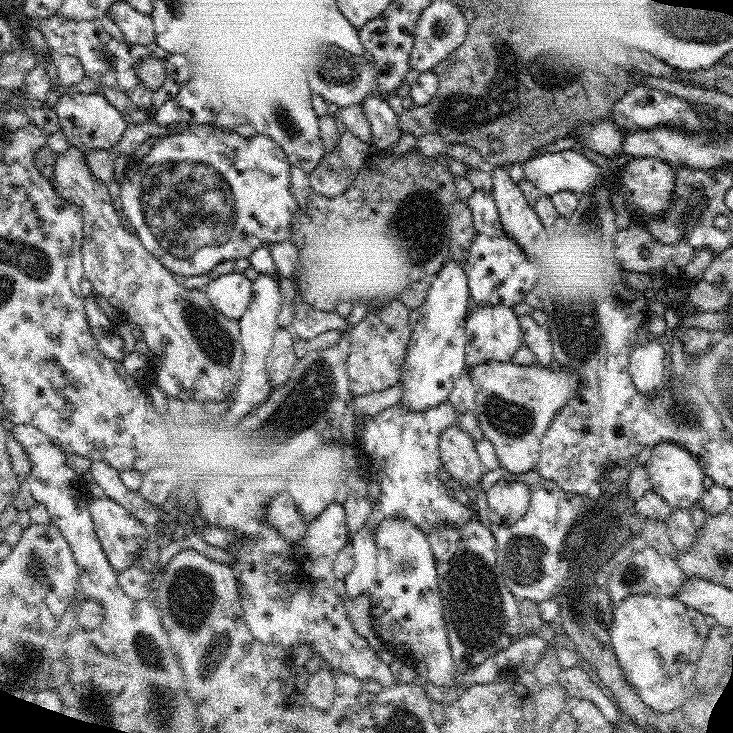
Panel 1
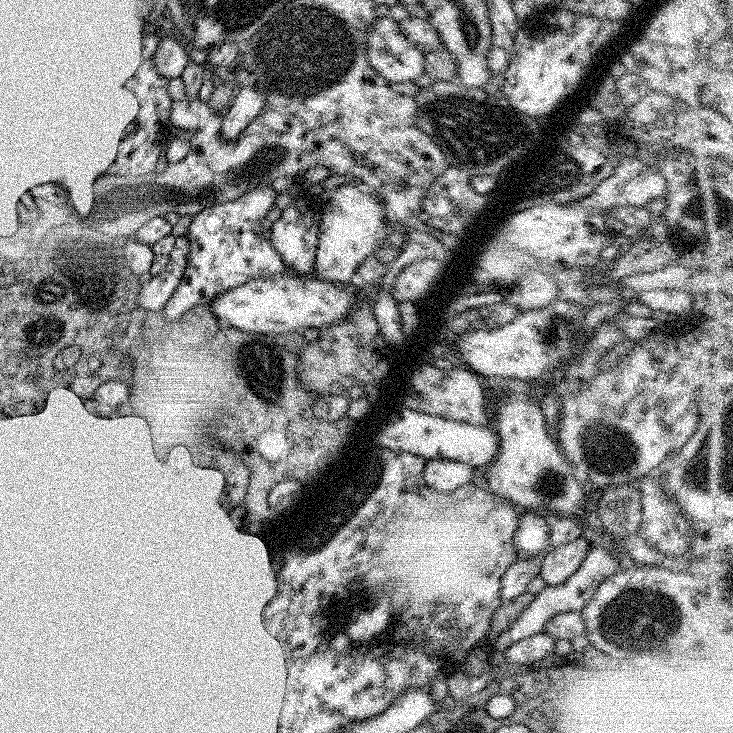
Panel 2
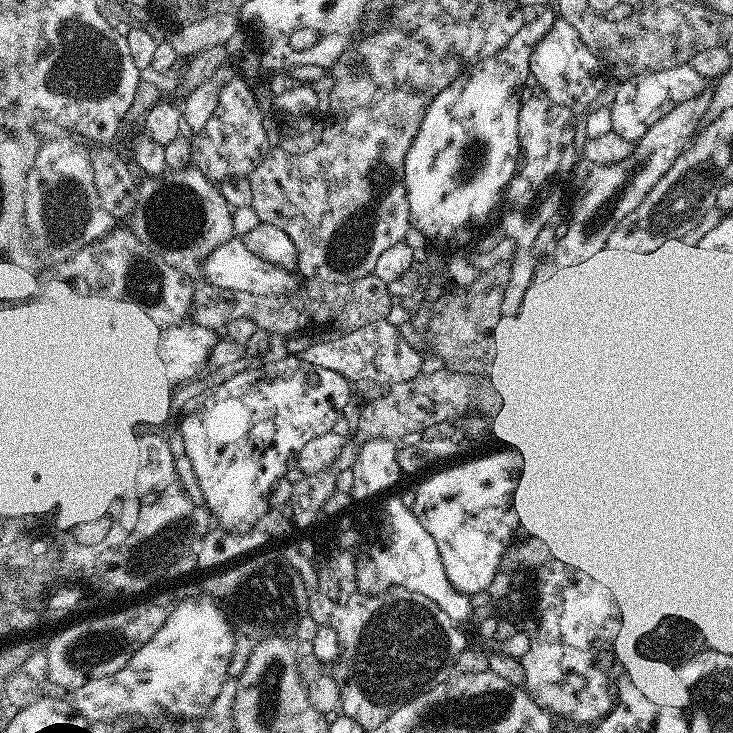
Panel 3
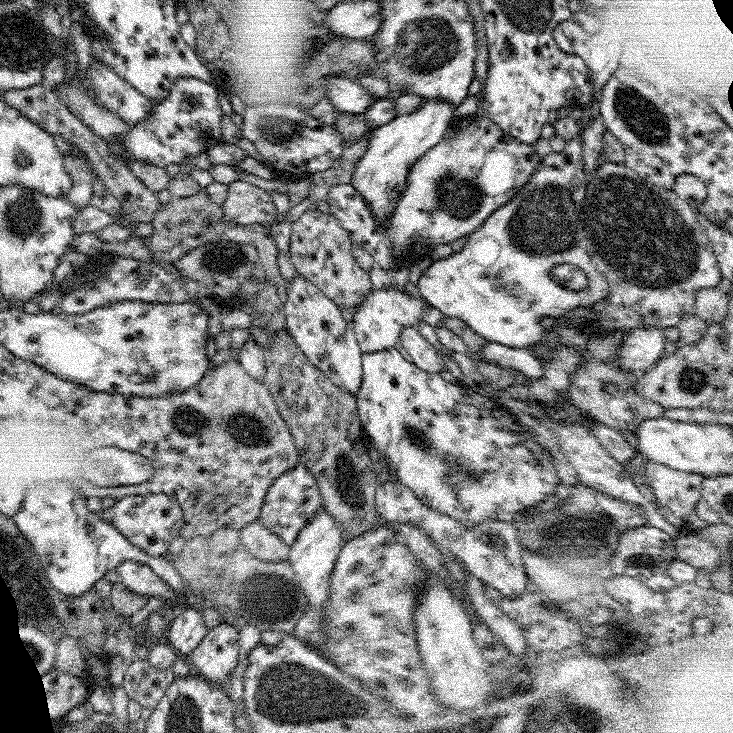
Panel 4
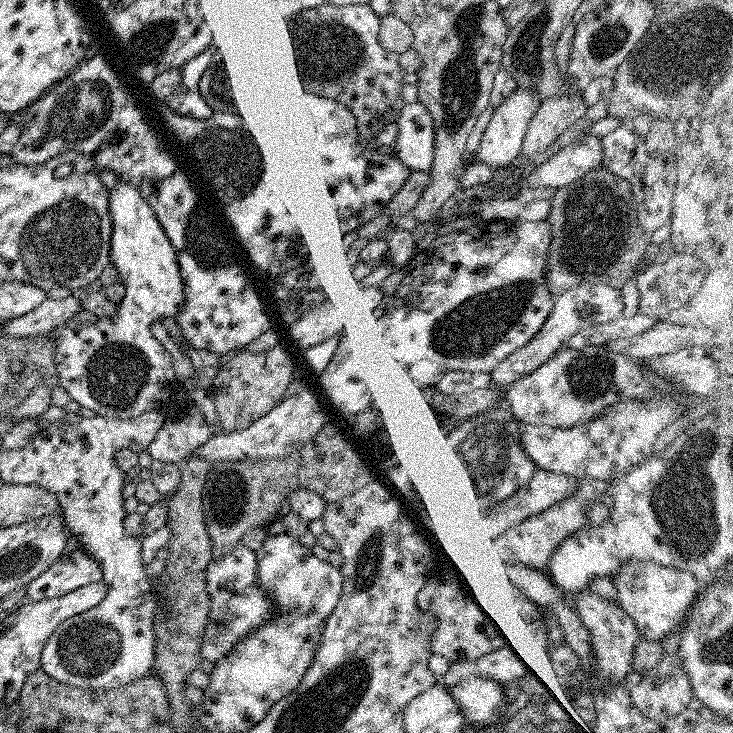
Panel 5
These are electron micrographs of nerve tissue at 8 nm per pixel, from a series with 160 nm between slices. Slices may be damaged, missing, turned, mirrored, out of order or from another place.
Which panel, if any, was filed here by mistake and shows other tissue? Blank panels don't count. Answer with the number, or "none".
none

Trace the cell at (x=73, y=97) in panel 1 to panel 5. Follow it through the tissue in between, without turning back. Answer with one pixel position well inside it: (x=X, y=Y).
(x=104, y=647)

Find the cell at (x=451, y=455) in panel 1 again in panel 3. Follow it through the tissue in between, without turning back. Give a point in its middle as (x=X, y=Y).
(x=315, y=453)

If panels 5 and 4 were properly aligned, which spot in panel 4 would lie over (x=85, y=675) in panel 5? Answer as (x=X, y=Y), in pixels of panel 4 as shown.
(x=0, y=223)

